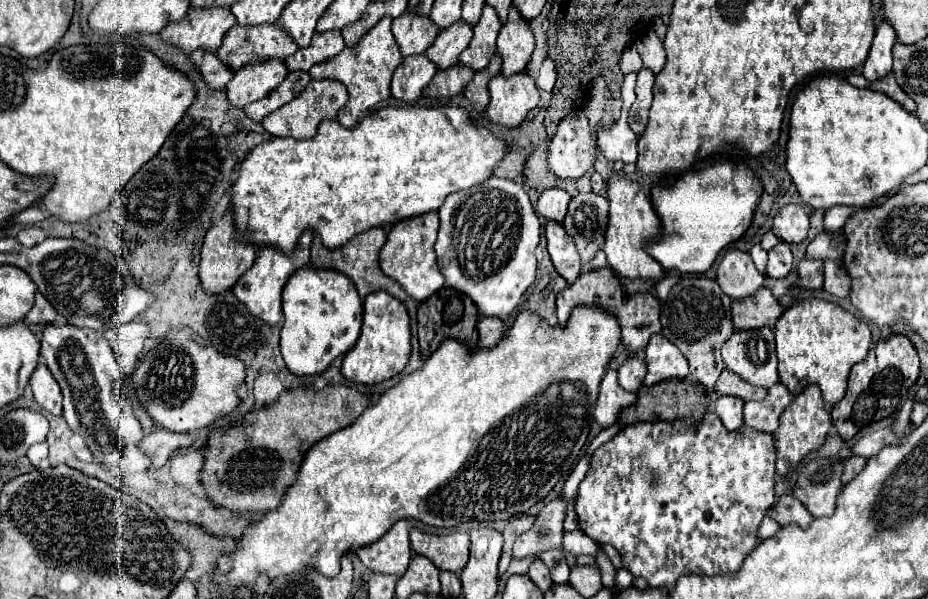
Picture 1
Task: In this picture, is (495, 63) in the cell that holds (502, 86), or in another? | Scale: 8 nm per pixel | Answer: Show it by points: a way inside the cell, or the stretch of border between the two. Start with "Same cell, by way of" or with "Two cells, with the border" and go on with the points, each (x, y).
Two cells, with the border (485, 113), (486, 106), (489, 104), (490, 101), (490, 93), (488, 88), (489, 81), (495, 75), (497, 75), (497, 73), (500, 72)

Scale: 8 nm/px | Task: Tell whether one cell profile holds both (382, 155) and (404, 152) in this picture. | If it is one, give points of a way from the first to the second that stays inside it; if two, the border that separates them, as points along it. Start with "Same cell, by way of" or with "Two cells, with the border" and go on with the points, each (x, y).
Same cell, by way of (393, 157)

